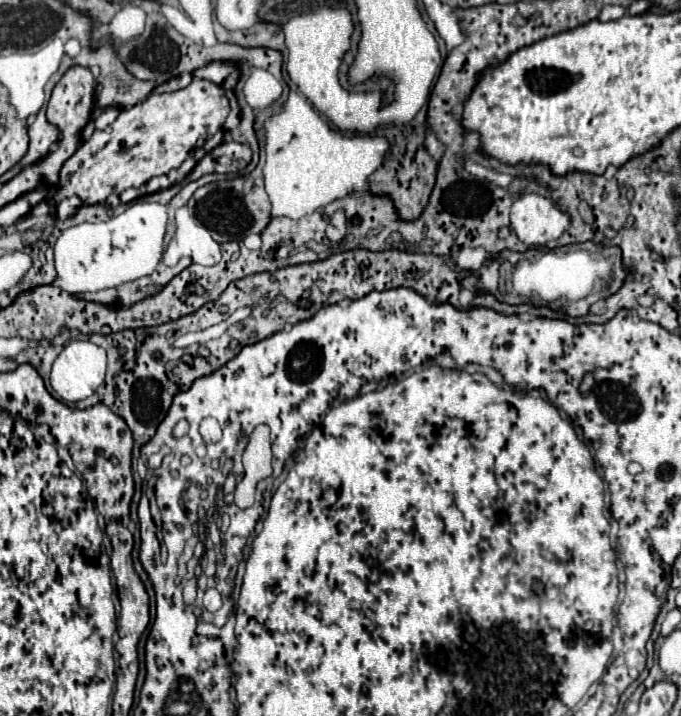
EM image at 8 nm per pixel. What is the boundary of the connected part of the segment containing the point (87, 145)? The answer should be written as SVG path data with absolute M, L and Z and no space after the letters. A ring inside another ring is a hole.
M197 76L181 90L151 94L145 102L121 110L109 128L95 130L93 136L81 144L81 148L63 164L59 188L51 202L57 204L63 198L79 196L83 204L103 204L109 192L121 194L131 186L137 188L147 184L153 176L179 168L193 156L197 146L221 130L229 112L231 106L223 86Z

